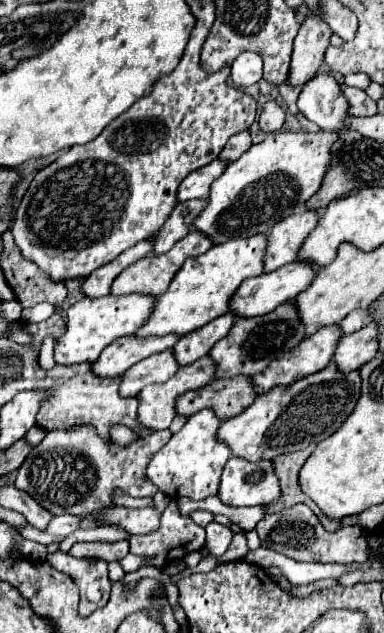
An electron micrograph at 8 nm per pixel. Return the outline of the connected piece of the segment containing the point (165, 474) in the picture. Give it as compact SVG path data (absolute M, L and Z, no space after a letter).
M205 408L189 416L187 424L177 434L173 434L171 440L149 462L147 466L149 480L157 484L159 490L165 492L169 498L187 496L191 500L205 500L209 496L215 496L219 490L221 470L231 456L229 446L217 438L219 426L221 420L211 408Z

